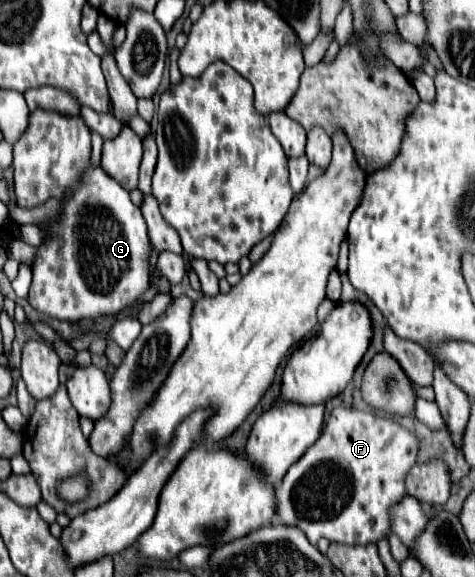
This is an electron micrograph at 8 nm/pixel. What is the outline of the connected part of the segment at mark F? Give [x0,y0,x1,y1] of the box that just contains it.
[277,407,419,545]

